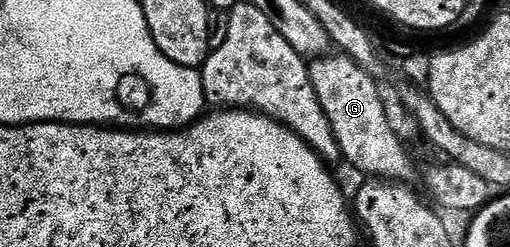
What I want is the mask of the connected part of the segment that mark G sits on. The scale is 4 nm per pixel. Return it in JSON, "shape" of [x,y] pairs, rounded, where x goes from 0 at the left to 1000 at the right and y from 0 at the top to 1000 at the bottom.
{"shape":[[[671,215],[612,235],[602,291],[606,328],[614,328],[614,377],[622,377],[622,409],[629,409],[629,441],[637,441],[645,506],[653,506],[653,555],[661,555],[667,632],[675,648],[680,640],[700,688],[714,692],[720,717],[804,745],[804,725],[814,709],[814,676],[806,664],[806,628],[796,587],[782,567],[751,437],[751,385],[735,340],[741,336],[737,308],[708,279],[708,263]]]}

